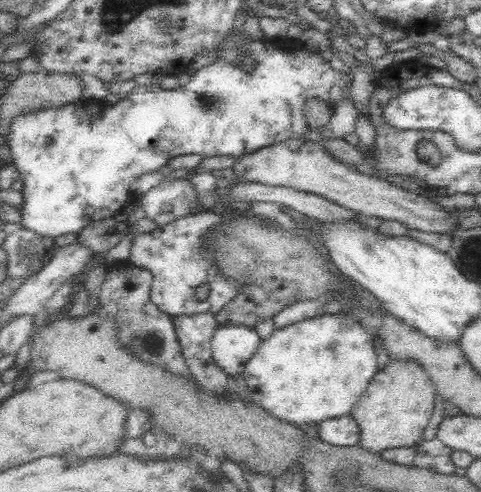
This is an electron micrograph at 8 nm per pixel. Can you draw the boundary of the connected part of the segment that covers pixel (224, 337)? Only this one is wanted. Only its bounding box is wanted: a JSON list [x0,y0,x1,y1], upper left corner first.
[211,324,263,376]

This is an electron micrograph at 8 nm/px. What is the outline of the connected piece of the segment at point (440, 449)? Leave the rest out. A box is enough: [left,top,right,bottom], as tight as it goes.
[414,438,456,475]

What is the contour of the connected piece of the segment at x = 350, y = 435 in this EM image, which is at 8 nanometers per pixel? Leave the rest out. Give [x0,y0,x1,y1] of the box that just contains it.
[318,415,360,446]

